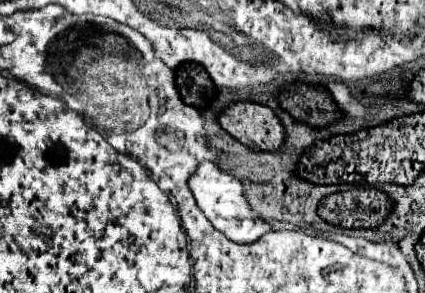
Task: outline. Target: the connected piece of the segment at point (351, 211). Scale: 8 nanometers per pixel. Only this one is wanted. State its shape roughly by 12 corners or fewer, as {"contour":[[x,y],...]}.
{"contour":[[350,189],[324,197],[318,215],[344,229],[376,229],[392,201]]}

